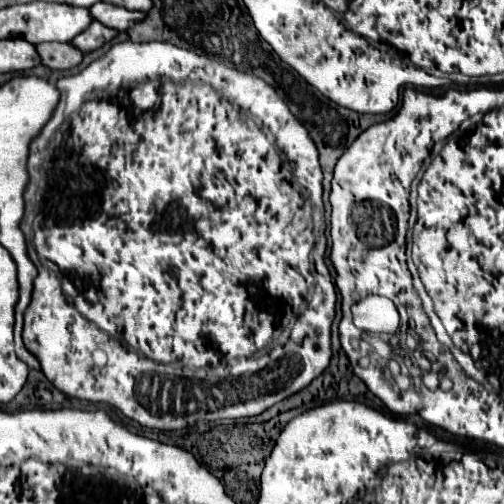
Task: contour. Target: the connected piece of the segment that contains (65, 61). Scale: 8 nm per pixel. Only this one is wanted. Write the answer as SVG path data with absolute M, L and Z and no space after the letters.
M40 43L36 45L36 51L42 59L42 65L52 71L66 71L82 61L82 53L74 51L70 43Z

